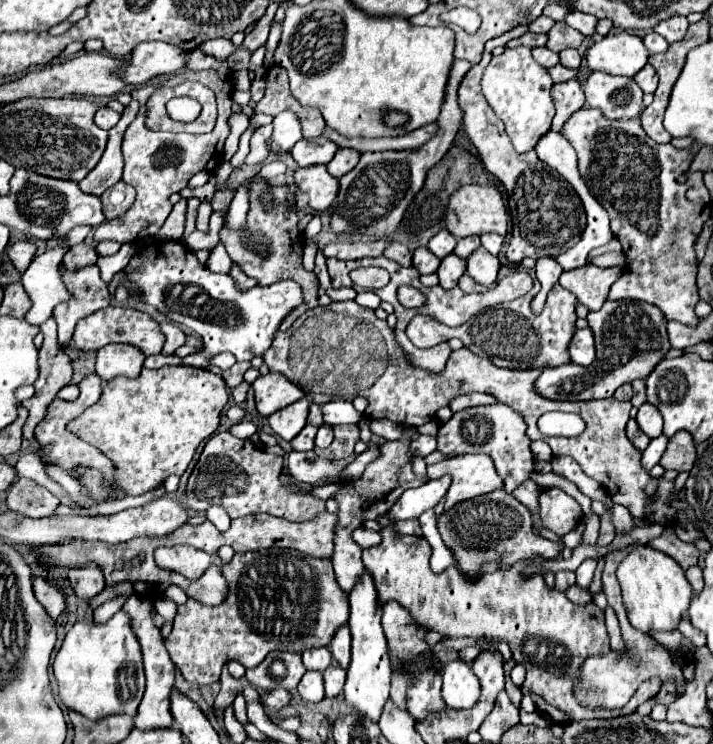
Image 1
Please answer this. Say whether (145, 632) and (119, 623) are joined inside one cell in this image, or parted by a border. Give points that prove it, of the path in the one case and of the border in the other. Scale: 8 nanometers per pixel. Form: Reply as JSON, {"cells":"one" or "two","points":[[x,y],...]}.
{"cells":"two","points":[[122,609],[130,617],[132,632],[134,632],[135,637],[138,639],[143,660],[145,692],[137,712]]}

